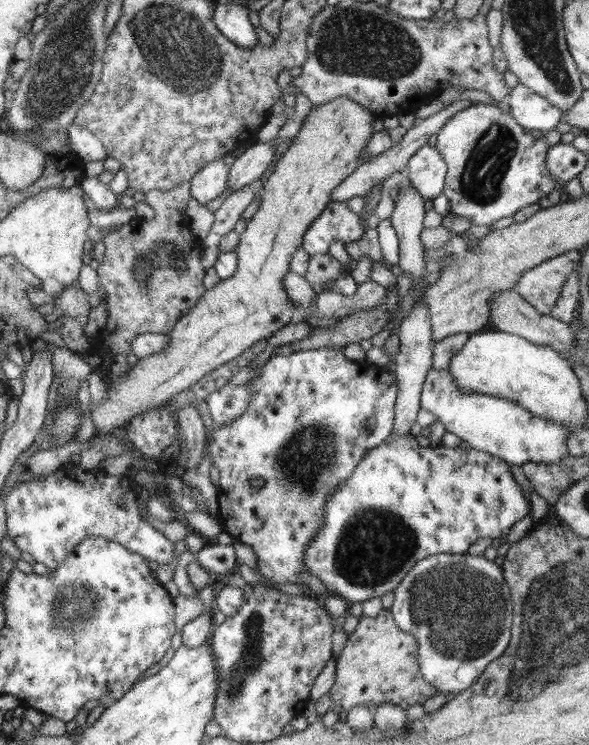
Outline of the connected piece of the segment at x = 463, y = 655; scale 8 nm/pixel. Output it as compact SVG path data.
M438 553L427 556L419 560L406 573L406 576L400 581L400 584L393 590L394 602L389 608L389 611L394 617L395 623L404 631L412 634L418 641L420 648L417 650L418 672L423 676L426 682L429 682L439 692L454 696L476 682L476 679L484 672L484 669L493 660L504 654L508 642L510 642L510 622L512 622L513 600L510 600L509 586L505 581L503 569L501 569L494 561L490 561L484 555L472 555L464 553L463 555L446 555Z

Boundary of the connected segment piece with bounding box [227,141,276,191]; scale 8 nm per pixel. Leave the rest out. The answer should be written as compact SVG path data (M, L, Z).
M252 141L250 148L246 149L229 168L227 188L235 191L260 179L274 160L275 148L272 141Z

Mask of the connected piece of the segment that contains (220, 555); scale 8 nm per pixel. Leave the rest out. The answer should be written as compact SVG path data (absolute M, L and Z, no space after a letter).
M217 544L214 546L204 546L194 557L197 564L207 571L217 575L229 575L237 571L236 553L232 545Z

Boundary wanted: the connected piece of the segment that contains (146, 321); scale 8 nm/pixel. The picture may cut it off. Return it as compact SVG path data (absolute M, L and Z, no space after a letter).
M180 183L170 190L154 189L145 194L145 201L155 210L154 218L135 220L129 224L106 233L101 241L104 243L104 256L100 258L101 265L96 269L100 284L104 286L105 300L109 310L106 330L108 344L112 352L106 355L111 358L125 355L132 359L132 341L142 333L167 333L175 326L177 320L189 311L199 298L207 291L202 284L206 269L201 265L201 242L189 229L185 210L189 199L191 183Z

